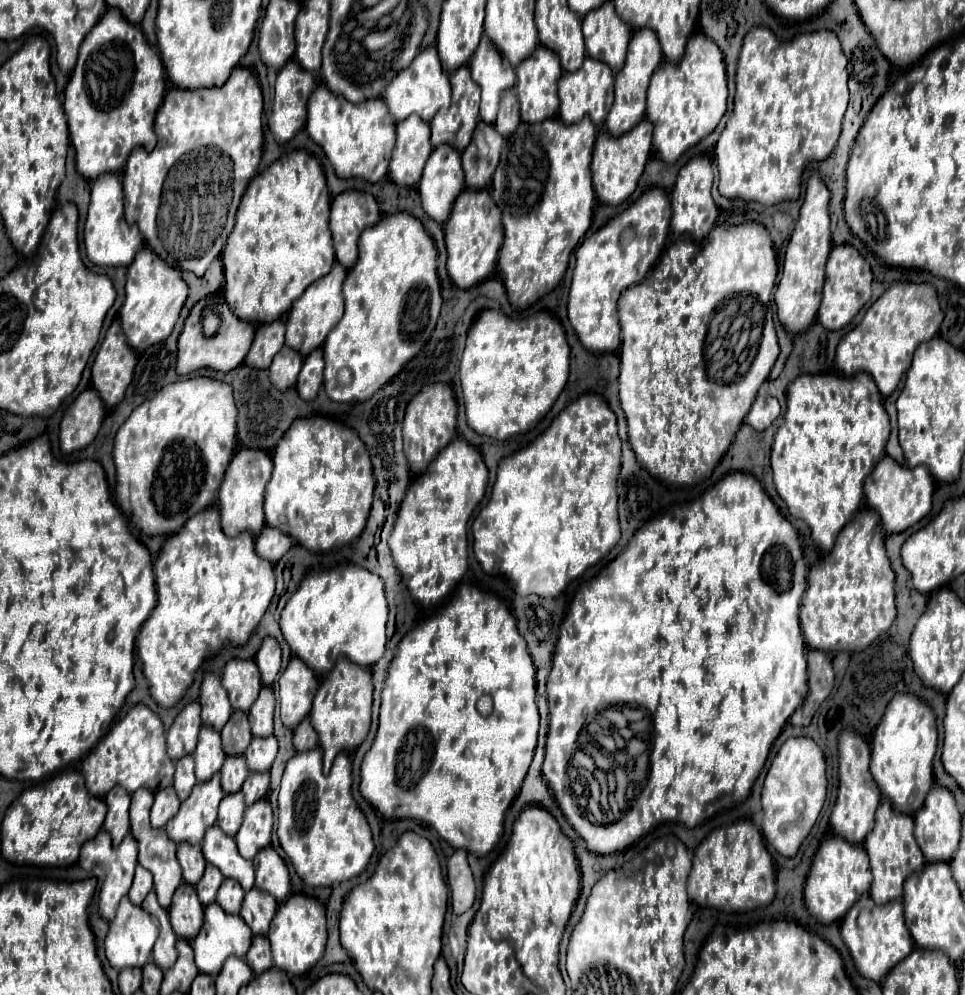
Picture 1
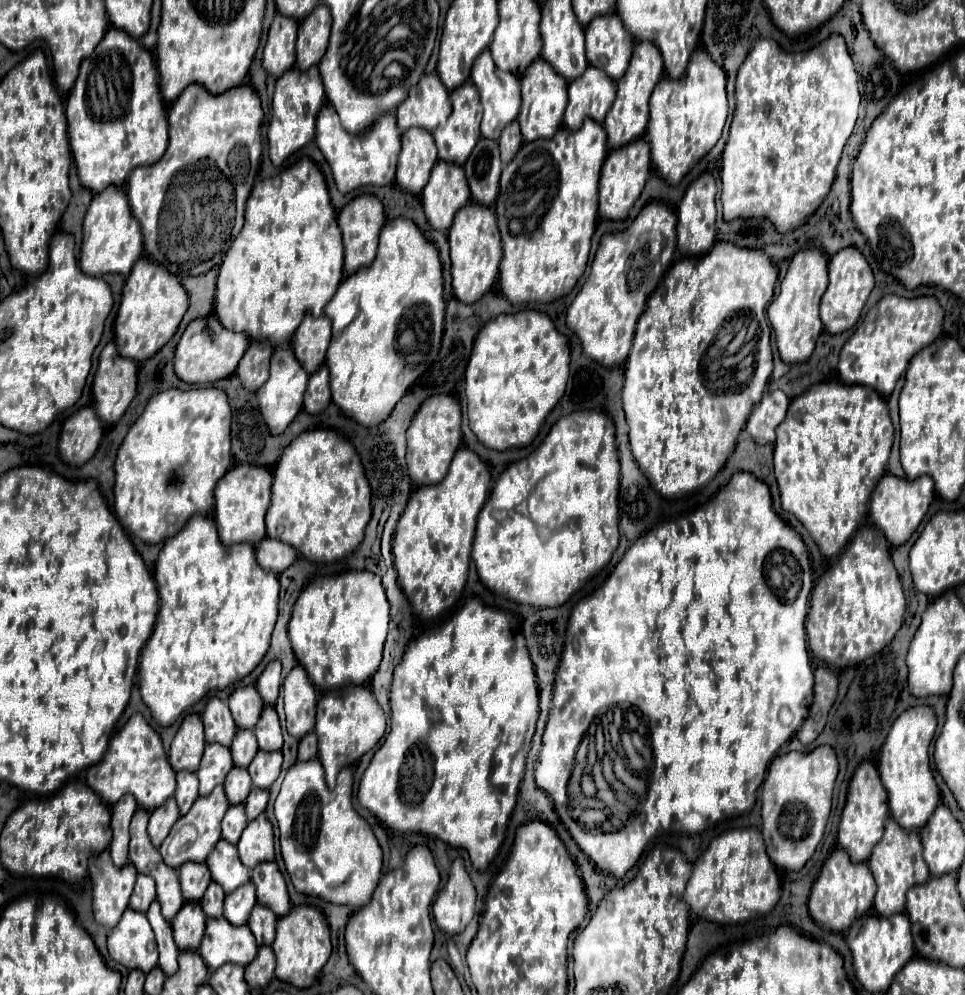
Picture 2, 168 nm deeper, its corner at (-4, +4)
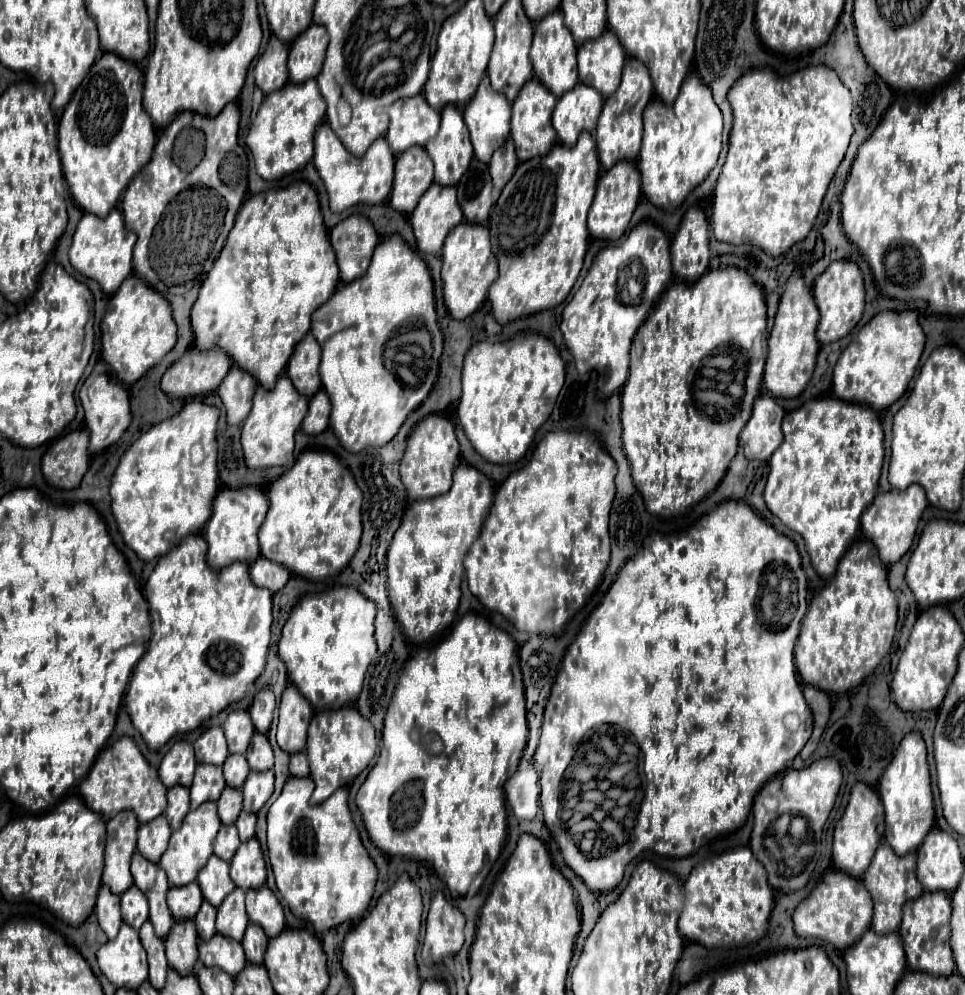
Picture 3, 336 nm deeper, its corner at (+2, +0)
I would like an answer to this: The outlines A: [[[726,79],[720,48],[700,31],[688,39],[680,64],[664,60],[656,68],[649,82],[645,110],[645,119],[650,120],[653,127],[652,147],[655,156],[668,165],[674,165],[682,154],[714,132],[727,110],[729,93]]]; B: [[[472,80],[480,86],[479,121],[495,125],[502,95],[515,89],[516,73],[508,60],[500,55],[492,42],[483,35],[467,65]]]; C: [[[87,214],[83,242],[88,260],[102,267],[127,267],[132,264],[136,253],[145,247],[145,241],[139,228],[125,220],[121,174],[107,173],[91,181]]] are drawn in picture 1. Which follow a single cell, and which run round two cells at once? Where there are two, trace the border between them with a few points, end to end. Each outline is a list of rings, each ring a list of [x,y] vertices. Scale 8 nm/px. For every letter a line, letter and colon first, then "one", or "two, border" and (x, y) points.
A: one
B: one
C: one

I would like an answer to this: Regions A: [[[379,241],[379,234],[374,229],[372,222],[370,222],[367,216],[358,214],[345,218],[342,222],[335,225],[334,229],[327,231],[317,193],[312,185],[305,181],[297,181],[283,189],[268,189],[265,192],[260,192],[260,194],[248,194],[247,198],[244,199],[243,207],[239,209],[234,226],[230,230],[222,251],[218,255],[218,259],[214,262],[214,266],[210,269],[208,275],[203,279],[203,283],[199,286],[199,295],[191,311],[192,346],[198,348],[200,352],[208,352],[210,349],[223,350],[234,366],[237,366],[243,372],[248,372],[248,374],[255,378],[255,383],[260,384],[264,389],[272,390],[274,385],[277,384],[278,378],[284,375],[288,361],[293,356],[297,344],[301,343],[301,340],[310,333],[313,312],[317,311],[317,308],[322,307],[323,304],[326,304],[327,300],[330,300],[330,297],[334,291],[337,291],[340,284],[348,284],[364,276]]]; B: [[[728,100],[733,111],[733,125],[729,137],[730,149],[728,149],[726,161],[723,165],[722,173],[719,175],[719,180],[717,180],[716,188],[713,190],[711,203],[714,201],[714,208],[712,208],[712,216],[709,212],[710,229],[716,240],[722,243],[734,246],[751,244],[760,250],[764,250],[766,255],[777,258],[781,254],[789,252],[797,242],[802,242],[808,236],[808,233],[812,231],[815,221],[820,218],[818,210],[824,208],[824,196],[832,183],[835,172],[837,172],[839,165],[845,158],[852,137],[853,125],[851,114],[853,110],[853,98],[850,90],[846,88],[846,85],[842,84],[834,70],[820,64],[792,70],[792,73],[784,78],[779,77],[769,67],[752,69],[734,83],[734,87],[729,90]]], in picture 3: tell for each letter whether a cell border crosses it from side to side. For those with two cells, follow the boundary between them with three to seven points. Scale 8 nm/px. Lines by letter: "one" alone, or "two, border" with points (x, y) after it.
A: two, border (329, 231), (328, 239), (335, 253), (340, 283)
B: one

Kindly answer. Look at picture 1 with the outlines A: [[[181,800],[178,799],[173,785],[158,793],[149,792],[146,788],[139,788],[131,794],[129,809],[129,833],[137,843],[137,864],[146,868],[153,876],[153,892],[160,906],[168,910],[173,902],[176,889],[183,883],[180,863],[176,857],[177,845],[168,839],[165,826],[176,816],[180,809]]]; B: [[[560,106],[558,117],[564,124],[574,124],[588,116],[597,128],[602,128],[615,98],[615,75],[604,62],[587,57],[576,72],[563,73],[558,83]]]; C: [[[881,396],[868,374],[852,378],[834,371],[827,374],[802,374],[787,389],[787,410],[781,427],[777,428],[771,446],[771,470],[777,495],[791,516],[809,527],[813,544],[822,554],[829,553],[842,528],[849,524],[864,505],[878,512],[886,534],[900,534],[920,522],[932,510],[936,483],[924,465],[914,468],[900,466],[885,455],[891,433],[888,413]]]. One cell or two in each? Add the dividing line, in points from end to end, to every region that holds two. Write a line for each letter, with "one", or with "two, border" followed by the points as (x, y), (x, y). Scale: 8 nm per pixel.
A: two, border (155, 793), (149, 809), (149, 823), (153, 827), (164, 829)
B: one
C: two, border (885, 455), (875, 464), (864, 479), (863, 502), (865, 504)

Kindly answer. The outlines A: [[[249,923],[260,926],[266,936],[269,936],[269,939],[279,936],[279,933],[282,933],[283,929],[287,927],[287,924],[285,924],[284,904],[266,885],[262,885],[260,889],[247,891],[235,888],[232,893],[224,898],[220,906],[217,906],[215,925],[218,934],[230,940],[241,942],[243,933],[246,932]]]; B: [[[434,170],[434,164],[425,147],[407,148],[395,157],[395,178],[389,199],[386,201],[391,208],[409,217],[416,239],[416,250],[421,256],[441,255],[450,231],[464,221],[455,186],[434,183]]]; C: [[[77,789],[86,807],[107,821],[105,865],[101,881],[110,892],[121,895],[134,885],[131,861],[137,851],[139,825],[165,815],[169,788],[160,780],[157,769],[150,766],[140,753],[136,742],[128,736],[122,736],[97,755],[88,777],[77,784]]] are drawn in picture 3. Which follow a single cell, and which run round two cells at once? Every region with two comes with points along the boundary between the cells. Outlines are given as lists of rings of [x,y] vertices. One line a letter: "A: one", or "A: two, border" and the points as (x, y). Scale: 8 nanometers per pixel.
A: two, border (245, 891), (244, 906), (249, 922)
B: two, border (433, 183), (425, 190), (413, 207), (413, 210), (407, 215)
C: two, border (107, 821), (119, 811), (125, 809), (130, 810), (135, 815), (139, 824)

